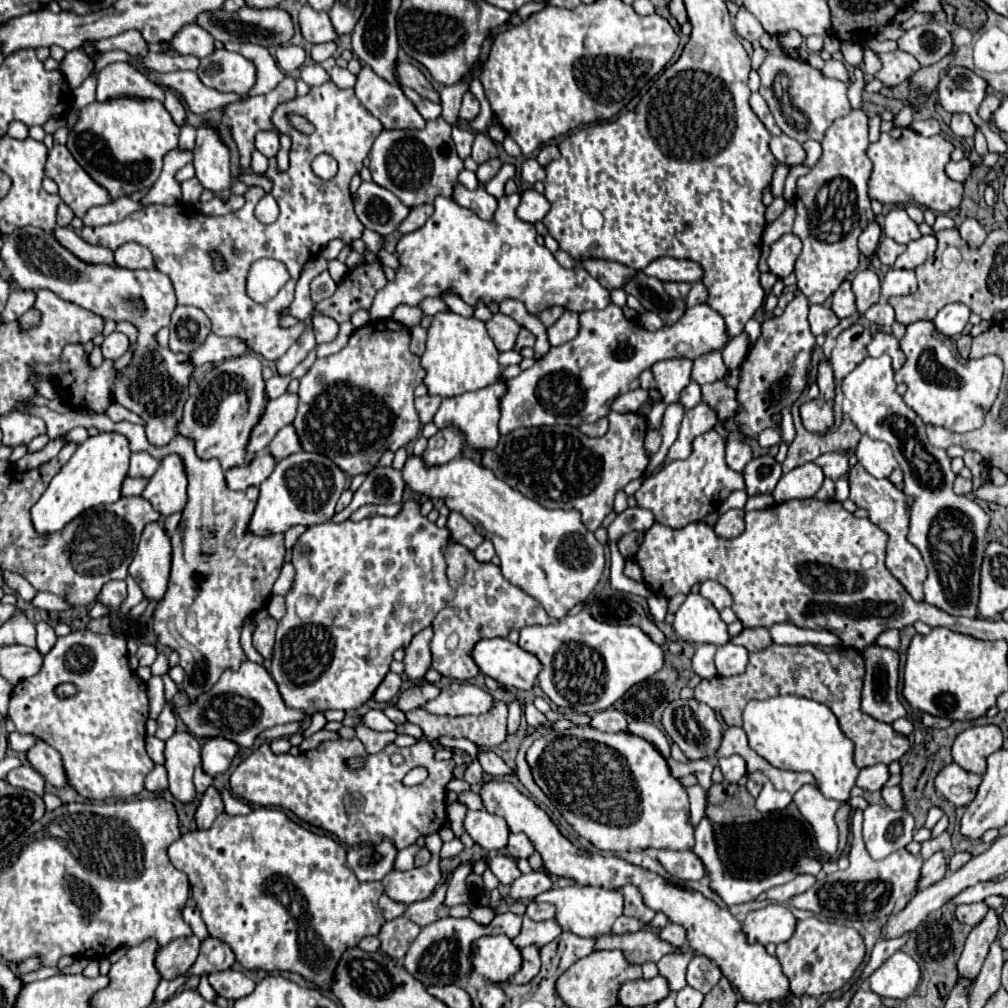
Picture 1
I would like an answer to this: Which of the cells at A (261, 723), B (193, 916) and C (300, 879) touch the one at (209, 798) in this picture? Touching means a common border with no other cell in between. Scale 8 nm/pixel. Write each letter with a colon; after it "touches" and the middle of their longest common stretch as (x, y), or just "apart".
A: apart
B: apart
C: touches (211, 824)

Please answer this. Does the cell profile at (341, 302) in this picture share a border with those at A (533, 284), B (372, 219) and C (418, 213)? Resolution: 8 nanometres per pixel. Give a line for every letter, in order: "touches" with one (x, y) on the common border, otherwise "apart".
A: touches (378, 291)
B: apart
C: apart

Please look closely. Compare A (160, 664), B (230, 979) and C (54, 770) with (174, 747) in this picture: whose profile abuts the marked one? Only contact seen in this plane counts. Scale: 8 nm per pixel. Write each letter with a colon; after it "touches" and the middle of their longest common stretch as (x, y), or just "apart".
A: apart
B: apart
C: apart

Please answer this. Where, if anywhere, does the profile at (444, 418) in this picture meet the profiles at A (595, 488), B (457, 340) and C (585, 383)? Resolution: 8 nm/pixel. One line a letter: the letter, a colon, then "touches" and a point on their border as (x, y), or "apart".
A: touches (490, 447)
B: touches (473, 390)
C: touches (499, 406)

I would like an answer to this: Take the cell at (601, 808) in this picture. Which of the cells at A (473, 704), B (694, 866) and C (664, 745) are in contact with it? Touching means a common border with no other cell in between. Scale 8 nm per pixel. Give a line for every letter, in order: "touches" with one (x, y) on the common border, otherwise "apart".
A: apart
B: touches (676, 850)
C: touches (648, 742)

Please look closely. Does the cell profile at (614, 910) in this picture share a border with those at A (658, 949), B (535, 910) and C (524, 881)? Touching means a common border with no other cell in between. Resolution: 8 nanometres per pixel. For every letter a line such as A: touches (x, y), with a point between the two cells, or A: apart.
A: touches (602, 934)
B: touches (555, 908)
C: touches (544, 891)

